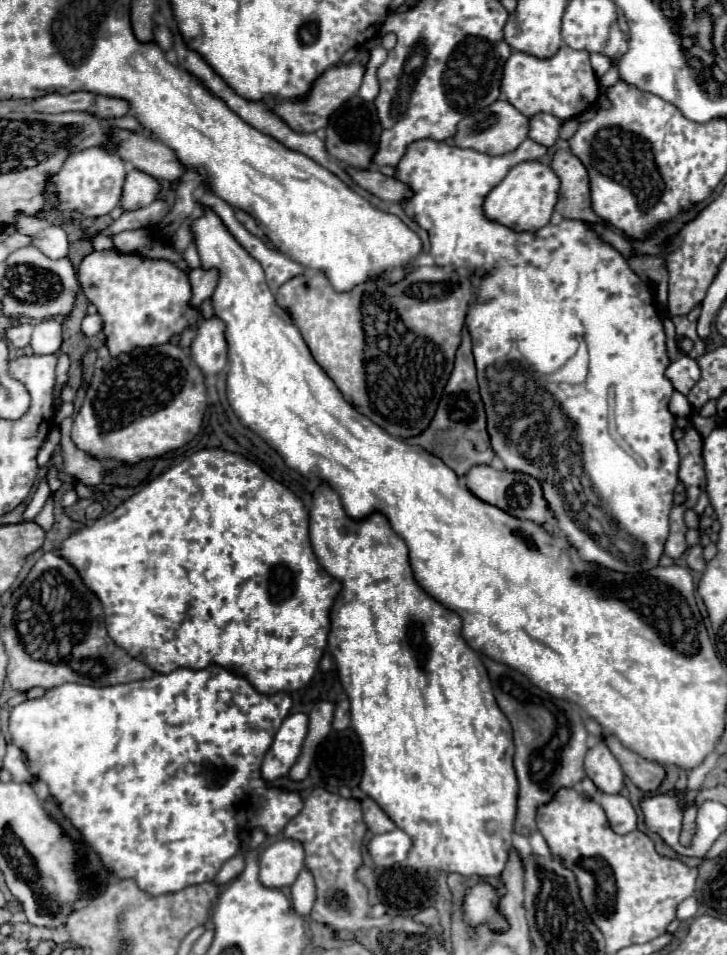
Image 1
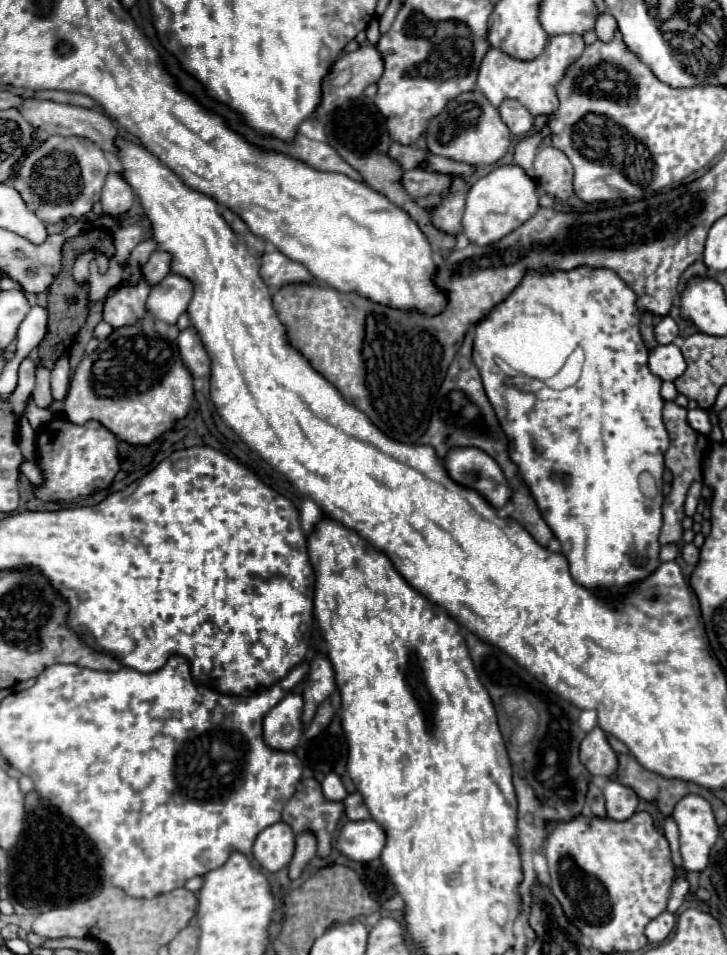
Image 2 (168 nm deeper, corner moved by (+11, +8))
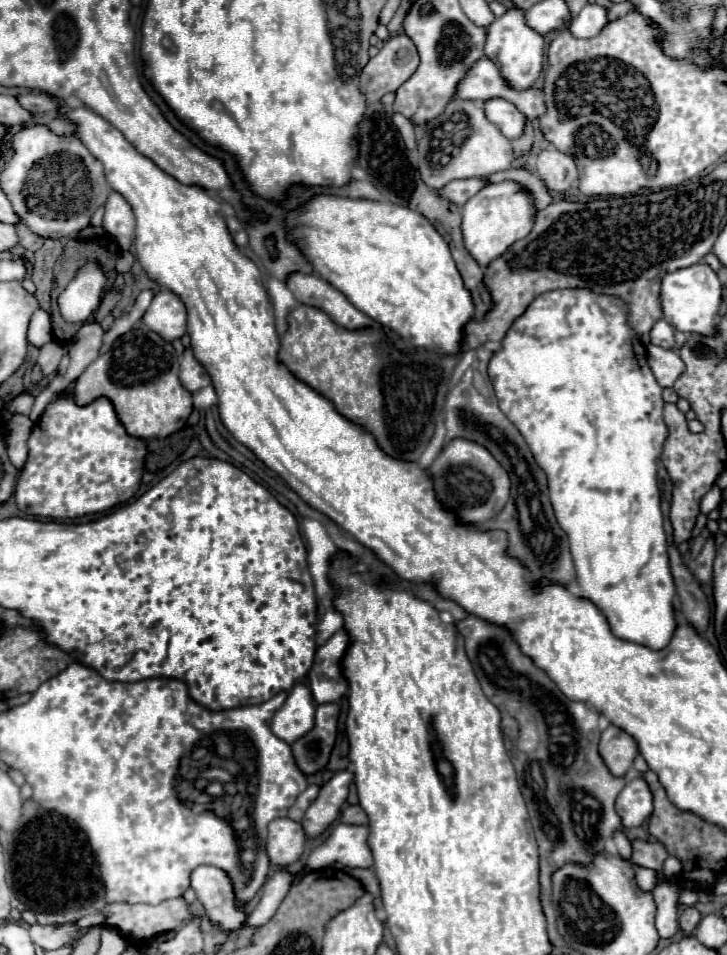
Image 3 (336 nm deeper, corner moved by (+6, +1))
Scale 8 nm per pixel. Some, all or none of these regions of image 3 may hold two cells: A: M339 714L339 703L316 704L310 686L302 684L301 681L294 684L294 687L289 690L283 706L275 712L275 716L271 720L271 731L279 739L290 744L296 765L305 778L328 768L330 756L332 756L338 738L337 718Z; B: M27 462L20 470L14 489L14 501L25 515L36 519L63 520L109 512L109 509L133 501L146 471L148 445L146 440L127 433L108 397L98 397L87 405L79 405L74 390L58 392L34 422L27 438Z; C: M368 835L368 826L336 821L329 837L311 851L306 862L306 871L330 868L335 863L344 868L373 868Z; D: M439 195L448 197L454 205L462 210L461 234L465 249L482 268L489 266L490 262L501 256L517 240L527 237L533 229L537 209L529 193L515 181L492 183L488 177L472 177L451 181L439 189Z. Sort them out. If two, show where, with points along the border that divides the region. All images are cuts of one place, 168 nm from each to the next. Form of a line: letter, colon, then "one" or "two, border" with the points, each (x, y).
A: two, border (316, 704), (312, 726), (290, 744)
B: one
C: one
D: two, border (490, 183), (483, 186), (461, 208)

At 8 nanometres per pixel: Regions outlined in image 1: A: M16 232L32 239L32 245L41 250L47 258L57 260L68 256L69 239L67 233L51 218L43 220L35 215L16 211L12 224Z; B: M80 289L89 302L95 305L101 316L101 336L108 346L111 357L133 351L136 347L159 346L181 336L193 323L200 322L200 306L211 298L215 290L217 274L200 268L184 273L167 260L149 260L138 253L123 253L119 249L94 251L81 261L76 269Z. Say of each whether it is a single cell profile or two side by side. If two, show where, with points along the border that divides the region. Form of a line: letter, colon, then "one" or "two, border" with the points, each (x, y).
A: one
B: two, border (188, 273), (187, 282), (190, 285), (191, 294), (187, 302), (193, 308), (198, 309)

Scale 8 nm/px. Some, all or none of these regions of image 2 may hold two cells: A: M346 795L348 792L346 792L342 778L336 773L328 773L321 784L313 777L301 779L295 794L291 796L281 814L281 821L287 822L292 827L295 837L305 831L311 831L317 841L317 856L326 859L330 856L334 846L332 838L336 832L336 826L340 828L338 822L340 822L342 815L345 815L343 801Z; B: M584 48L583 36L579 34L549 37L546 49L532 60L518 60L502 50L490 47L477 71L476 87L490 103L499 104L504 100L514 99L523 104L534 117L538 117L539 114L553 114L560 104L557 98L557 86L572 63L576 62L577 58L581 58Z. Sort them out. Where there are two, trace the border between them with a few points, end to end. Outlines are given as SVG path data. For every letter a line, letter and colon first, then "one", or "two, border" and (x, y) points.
A: two, border (321, 784), (321, 790), (325, 797), (329, 800), (342, 801)
B: one

